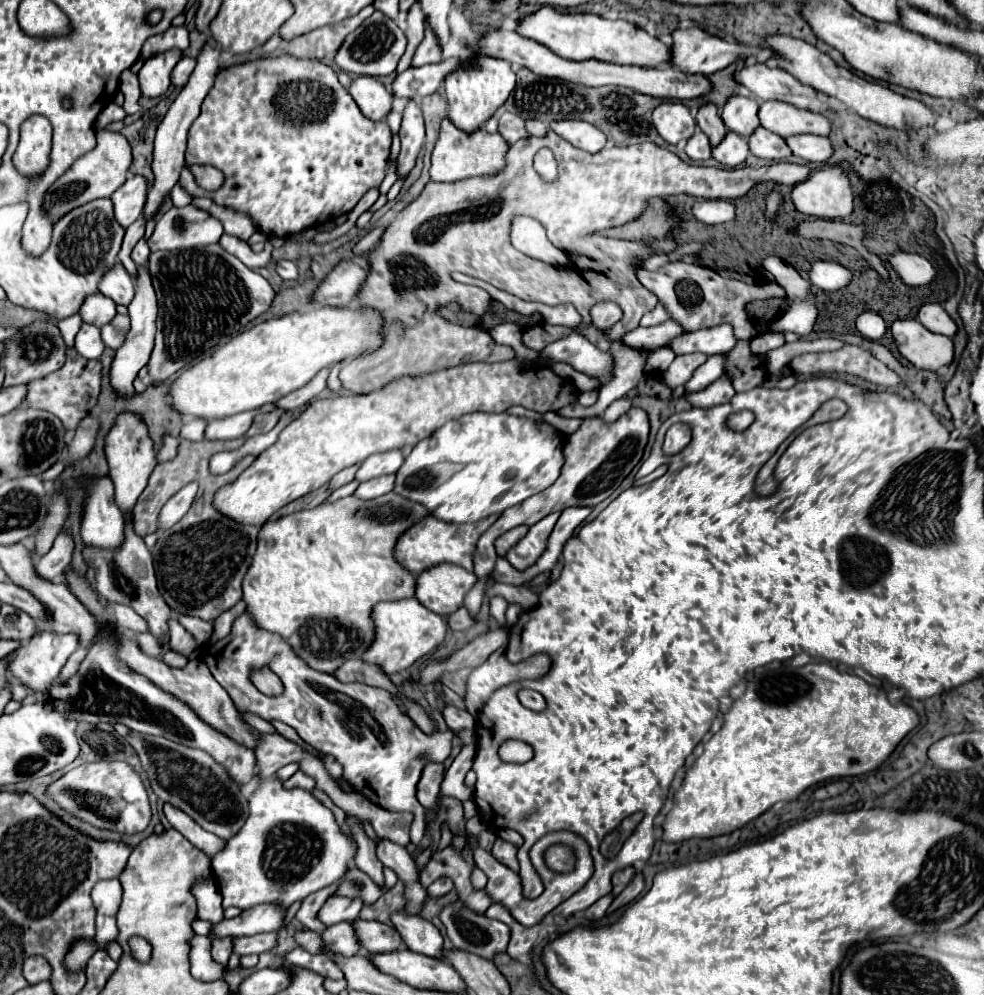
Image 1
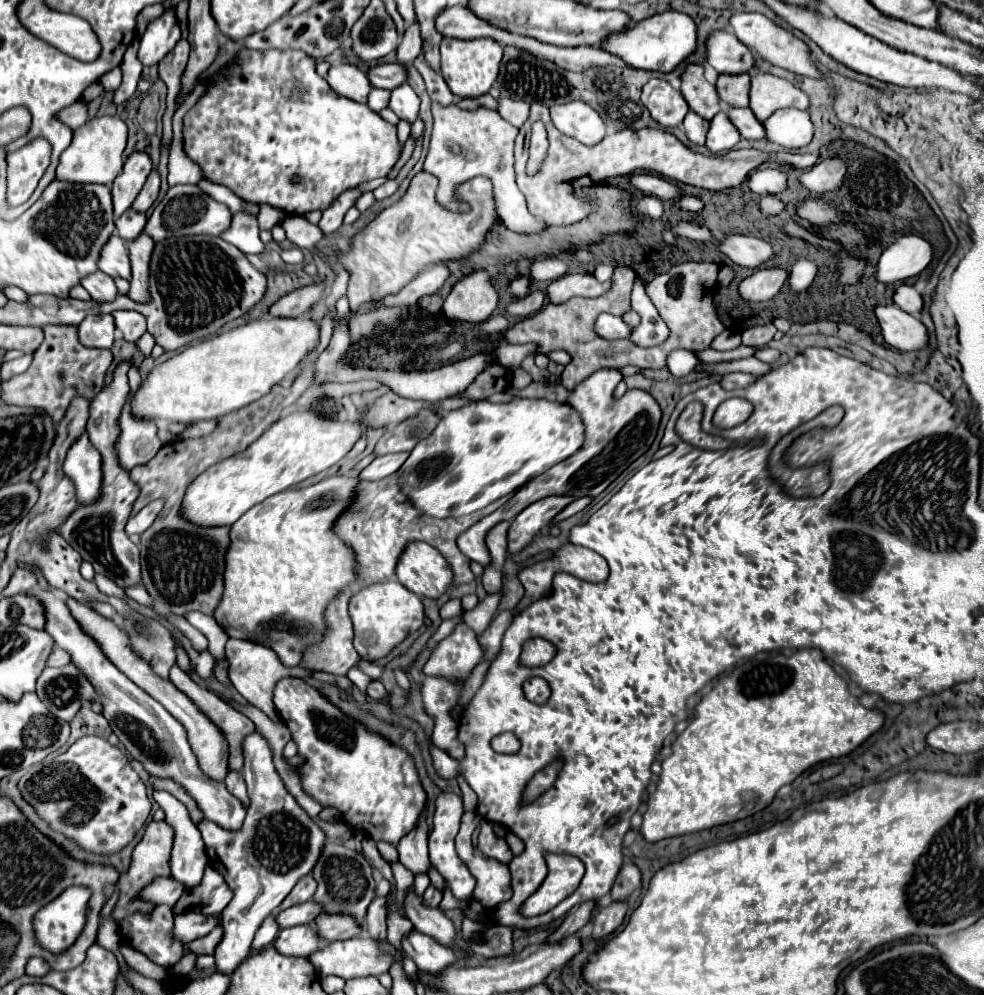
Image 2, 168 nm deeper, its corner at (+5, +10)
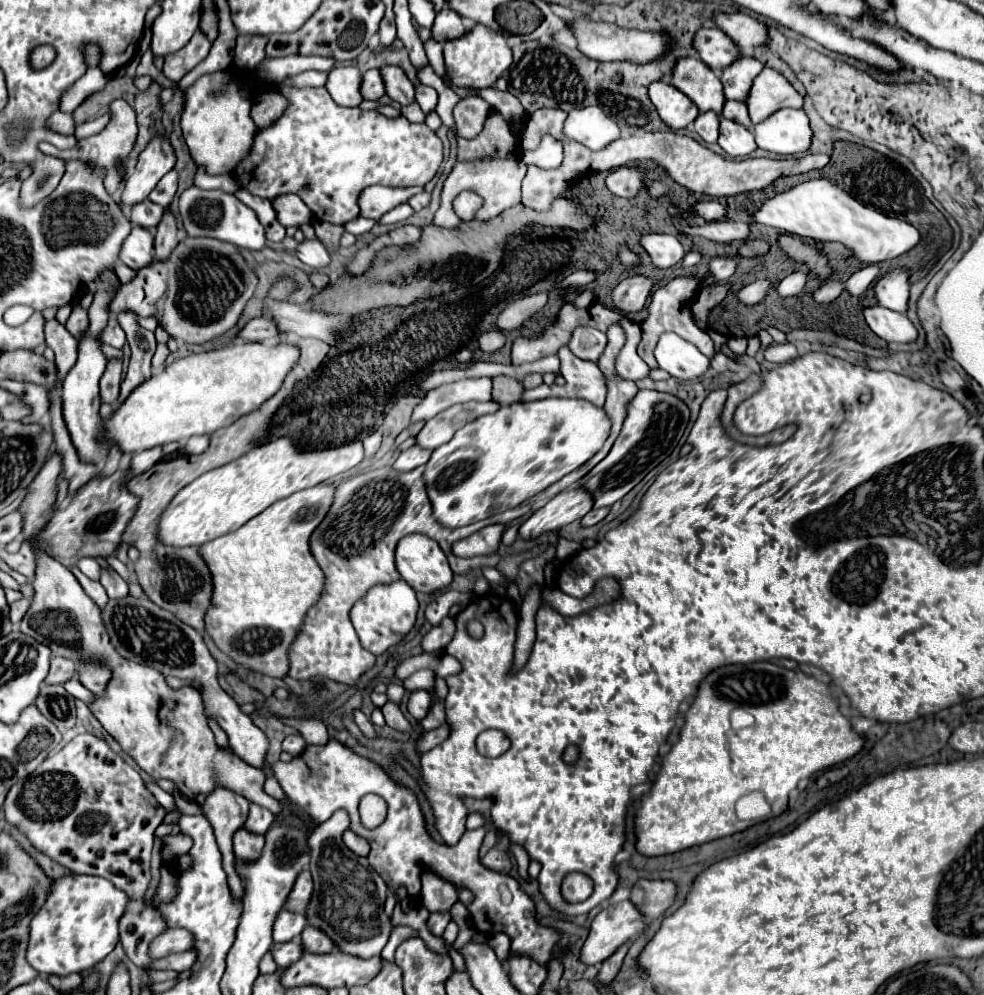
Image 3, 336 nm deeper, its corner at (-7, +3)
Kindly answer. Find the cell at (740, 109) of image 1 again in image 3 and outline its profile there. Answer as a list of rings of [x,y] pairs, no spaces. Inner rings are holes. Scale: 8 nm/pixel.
[[[740,51],[740,57],[722,71],[720,81],[724,87],[724,97],[746,101],[746,95],[750,91],[750,83],[756,79],[756,75],[762,71],[762,67],[764,65],[758,59]]]

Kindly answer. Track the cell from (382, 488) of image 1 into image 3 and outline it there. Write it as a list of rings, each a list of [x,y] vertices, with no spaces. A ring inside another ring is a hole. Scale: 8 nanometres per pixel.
[[[412,445],[410,449],[404,449],[400,453],[400,457],[394,461],[394,469],[396,471],[410,471],[416,469],[420,465],[424,465],[430,459],[432,451],[430,449],[422,449],[420,445]]]

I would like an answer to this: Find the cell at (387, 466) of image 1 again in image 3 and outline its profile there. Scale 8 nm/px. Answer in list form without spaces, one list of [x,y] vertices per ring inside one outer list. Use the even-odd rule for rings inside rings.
[[[468,401],[468,403],[460,403],[454,405],[446,411],[442,411],[440,415],[436,415],[434,419],[426,421],[426,425],[422,427],[422,431],[418,433],[418,445],[426,447],[426,449],[436,449],[440,445],[444,445],[446,441],[452,439],[452,435],[462,429],[466,423],[474,421],[480,415],[486,413],[494,413],[500,409],[500,403],[496,401],[486,401],[486,403],[478,403],[478,401]]]

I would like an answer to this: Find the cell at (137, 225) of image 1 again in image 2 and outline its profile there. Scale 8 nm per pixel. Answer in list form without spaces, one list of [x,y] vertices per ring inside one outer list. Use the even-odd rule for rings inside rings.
[[[154,170],[154,172],[150,172],[150,176],[148,176],[144,188],[140,190],[138,198],[134,200],[132,210],[136,210],[136,212],[148,212],[148,208],[150,208],[150,206],[154,204],[154,200],[158,198],[158,192],[160,192],[160,176],[158,176],[158,172]]]

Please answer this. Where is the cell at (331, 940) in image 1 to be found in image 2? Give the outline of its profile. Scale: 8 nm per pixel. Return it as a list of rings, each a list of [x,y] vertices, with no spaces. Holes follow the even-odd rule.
[[[302,924],[278,932],[274,948],[286,956],[310,956],[322,950],[322,942],[314,924]]]

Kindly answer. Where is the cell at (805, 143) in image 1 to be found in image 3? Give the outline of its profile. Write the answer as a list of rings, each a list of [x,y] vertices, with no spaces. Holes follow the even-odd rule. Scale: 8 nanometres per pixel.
[[[802,109],[774,111],[766,121],[754,127],[756,145],[776,155],[806,153],[812,141],[812,129]]]

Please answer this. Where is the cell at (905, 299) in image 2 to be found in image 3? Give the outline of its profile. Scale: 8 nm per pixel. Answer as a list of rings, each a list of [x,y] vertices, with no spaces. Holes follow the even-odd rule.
[[[904,267],[882,273],[872,289],[878,305],[900,313],[908,311],[908,271]]]

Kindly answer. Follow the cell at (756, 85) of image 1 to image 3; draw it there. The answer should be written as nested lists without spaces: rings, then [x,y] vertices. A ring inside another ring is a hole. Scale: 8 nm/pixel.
[[[718,27],[698,29],[694,35],[694,49],[696,49],[698,57],[710,69],[714,69],[714,73],[718,73],[718,75],[740,55],[740,51],[732,43],[732,39],[728,35],[722,35],[722,31],[718,31]]]

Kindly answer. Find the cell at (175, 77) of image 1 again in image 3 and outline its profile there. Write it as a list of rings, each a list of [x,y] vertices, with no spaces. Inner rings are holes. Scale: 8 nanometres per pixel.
[[[198,29],[194,37],[180,51],[174,51],[172,55],[164,57],[164,69],[162,69],[164,75],[172,81],[180,81],[208,55],[210,47],[212,47],[212,41],[208,41],[208,37]]]

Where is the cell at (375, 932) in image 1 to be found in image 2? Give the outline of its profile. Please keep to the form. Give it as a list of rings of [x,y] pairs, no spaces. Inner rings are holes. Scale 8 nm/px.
[[[322,914],[318,920],[314,920],[318,926],[320,938],[324,942],[336,942],[336,940],[350,940],[356,936],[362,936],[364,928],[358,926],[356,918],[350,914]]]

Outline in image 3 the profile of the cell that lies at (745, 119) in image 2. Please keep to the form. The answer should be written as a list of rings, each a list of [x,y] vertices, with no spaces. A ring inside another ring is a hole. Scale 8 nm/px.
[[[728,101],[724,103],[722,107],[722,117],[726,119],[734,119],[738,123],[742,123],[744,127],[752,127],[750,119],[748,119],[748,111],[746,111],[746,105],[742,101]]]

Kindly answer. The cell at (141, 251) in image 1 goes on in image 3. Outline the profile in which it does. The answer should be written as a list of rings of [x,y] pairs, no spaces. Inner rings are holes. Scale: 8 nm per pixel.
[[[144,199],[144,201],[140,201],[138,205],[132,205],[132,207],[134,207],[132,209],[134,223],[148,227],[148,229],[154,229],[158,225],[158,219],[162,219],[162,213],[164,213],[164,207],[150,203],[150,199]]]

